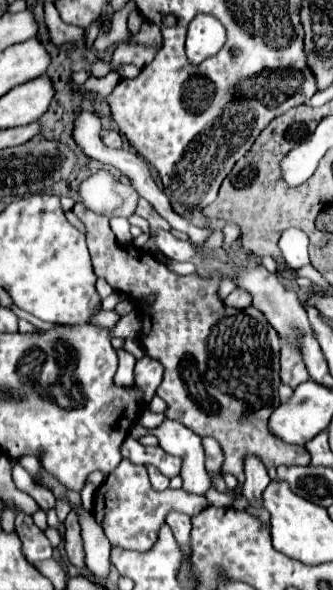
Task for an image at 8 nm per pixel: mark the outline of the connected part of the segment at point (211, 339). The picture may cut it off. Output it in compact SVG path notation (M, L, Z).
M75 204L73 210L83 224L87 226L87 246L93 258L93 268L99 278L105 278L117 292L129 294L133 300L141 300L149 294L155 294L155 302L143 306L141 310L141 342L145 348L145 354L151 358L157 358L165 366L165 376L161 386L157 388L157 396L161 396L167 402L165 416L175 418L187 428L191 428L199 436L211 436L223 446L223 474L233 474L237 478L237 488L233 490L237 496L241 496L243 490L243 454L255 454L261 458L261 462L271 466L309 466L309 452L305 446L291 446L285 442L279 442L277 438L271 438L271 432L267 430L267 420L273 414L275 406L279 406L279 336L275 334L275 328L263 318L263 314L257 308L225 308L223 300L217 296L215 278L203 280L197 274L191 276L179 276L167 270L151 252L133 248L133 246L121 246L115 240L115 234L109 228L109 220L101 214L95 214L85 204Z

